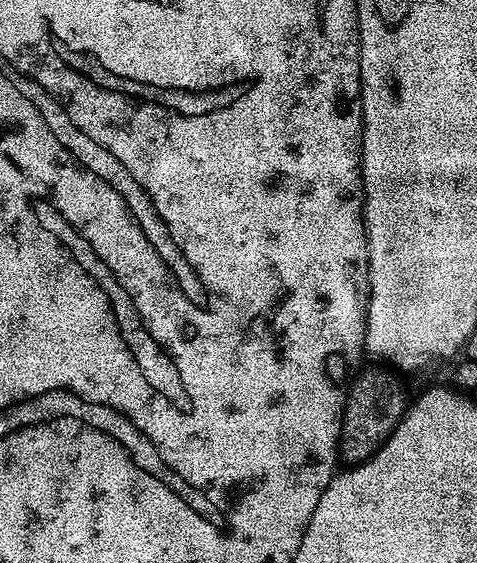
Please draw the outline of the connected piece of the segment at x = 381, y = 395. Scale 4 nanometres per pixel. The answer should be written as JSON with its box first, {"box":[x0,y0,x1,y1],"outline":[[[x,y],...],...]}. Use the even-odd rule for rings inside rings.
{"box":[338,369,406,466],"outline":[[[368,369],[358,377],[351,382],[348,401],[344,404],[344,418],[340,424],[338,457],[341,462],[348,461],[344,463],[349,466],[359,465],[375,455],[384,440],[400,424],[400,419],[406,412],[404,389],[394,374],[387,373],[384,369]]]}

